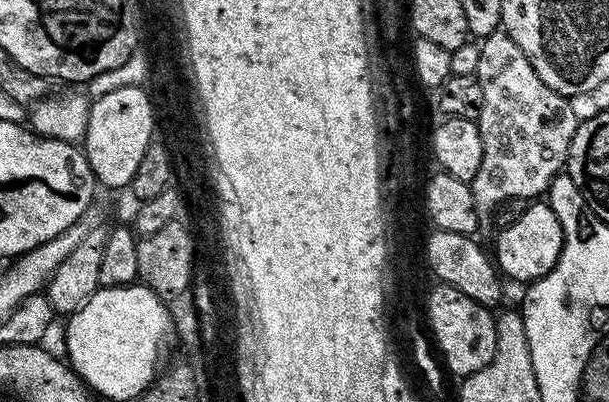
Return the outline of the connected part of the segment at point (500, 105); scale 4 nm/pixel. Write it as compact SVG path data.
M503 29L480 40L476 76L479 85L483 85L483 109L479 109L479 117L475 120L479 137L483 137L483 161L479 161L479 173L475 173L471 186L478 216L485 217L492 216L501 204L511 199L533 201L548 192L549 182L566 166L579 115L573 112L569 104L572 102L566 96L543 85L539 73L531 69L531 61L527 61L523 49L519 49Z

